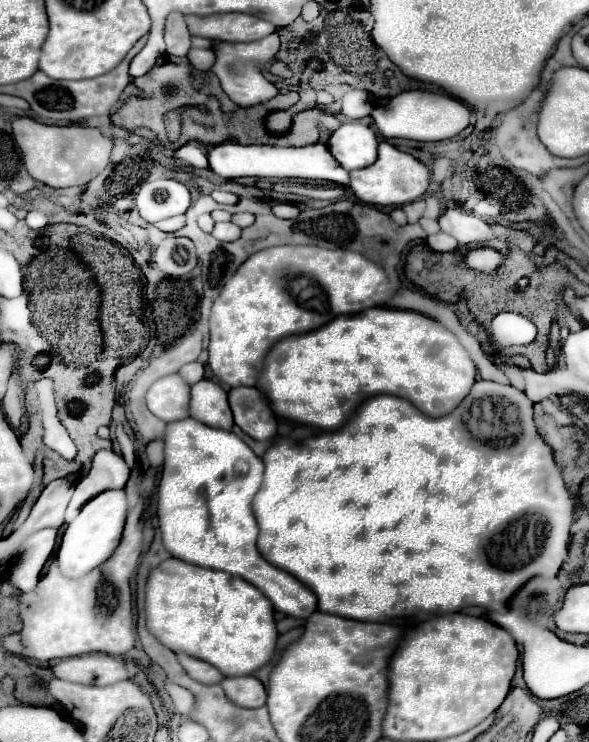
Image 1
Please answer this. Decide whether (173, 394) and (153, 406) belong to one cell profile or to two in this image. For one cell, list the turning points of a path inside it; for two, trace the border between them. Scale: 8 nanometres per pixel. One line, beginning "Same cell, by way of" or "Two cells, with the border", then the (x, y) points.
Same cell, by way of (163, 397)

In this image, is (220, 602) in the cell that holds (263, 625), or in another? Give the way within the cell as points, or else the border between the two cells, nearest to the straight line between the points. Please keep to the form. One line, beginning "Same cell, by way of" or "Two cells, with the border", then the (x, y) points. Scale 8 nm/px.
Same cell, by way of (261, 631), (241, 623), (229, 621), (227, 605)

